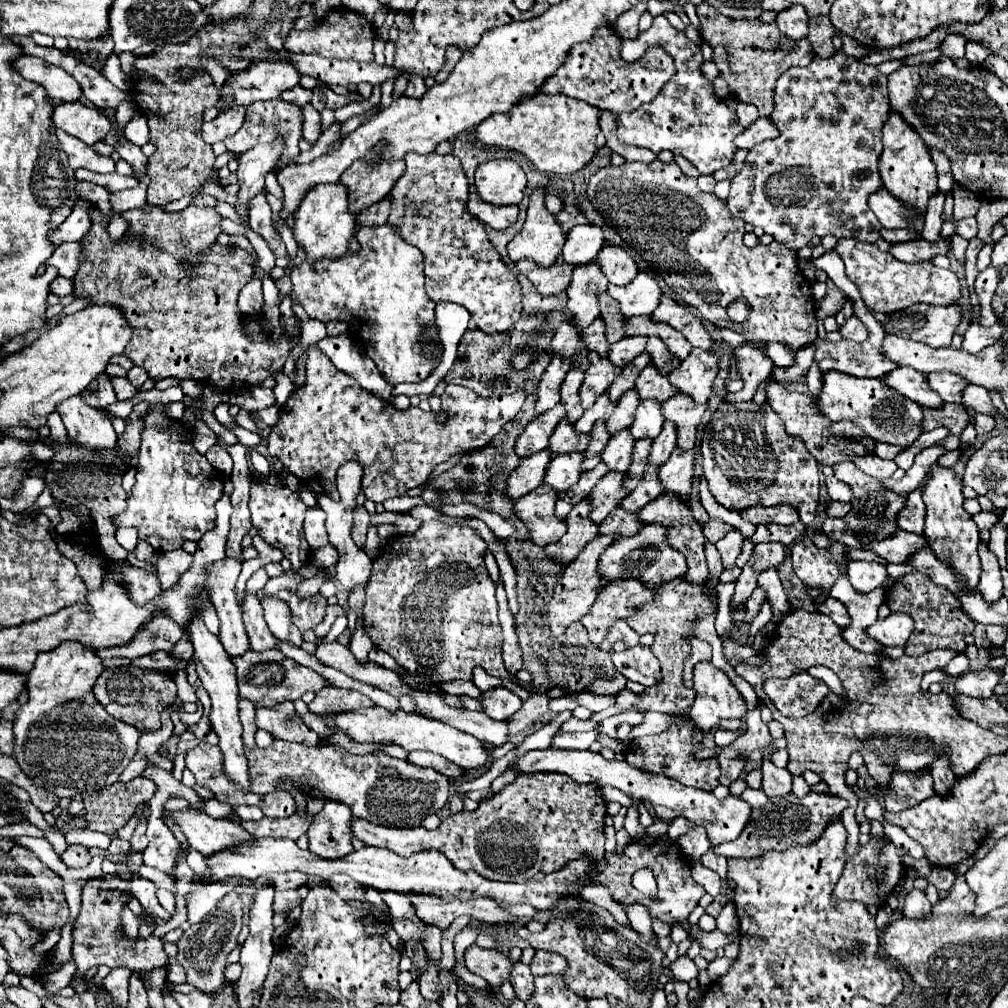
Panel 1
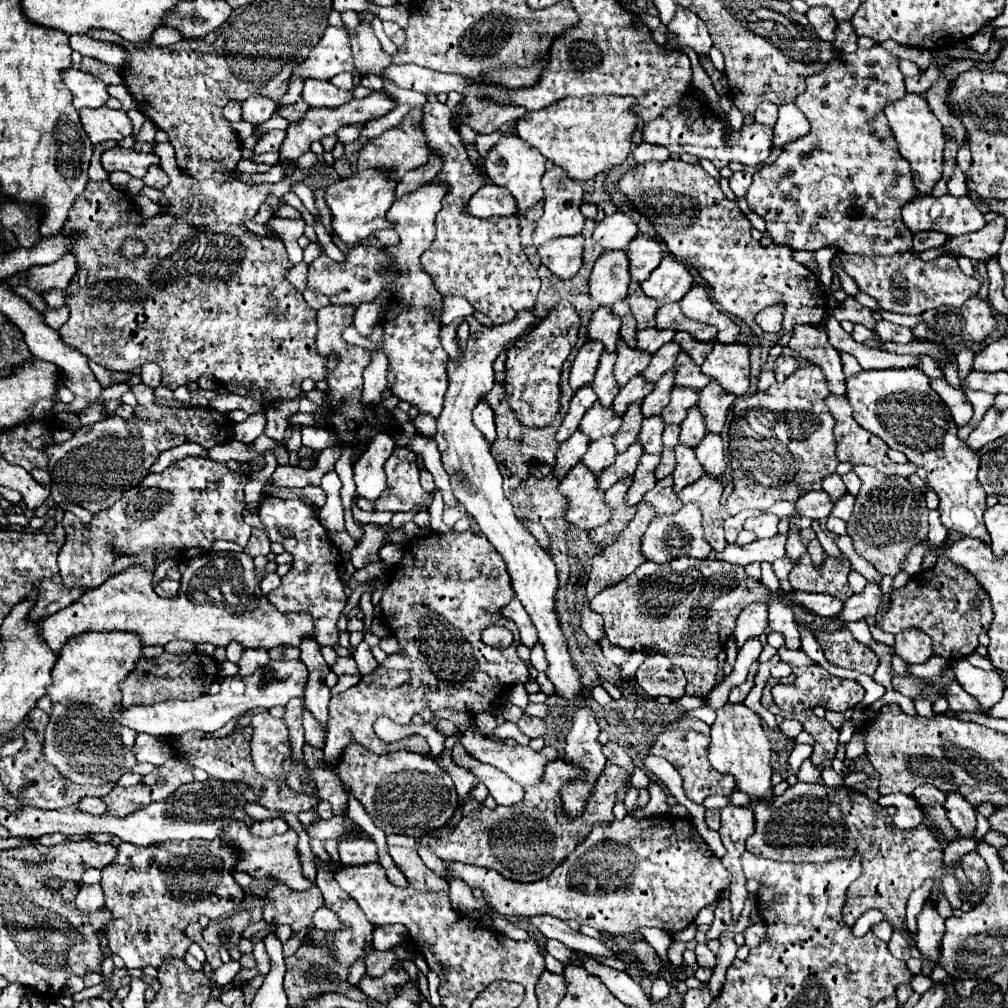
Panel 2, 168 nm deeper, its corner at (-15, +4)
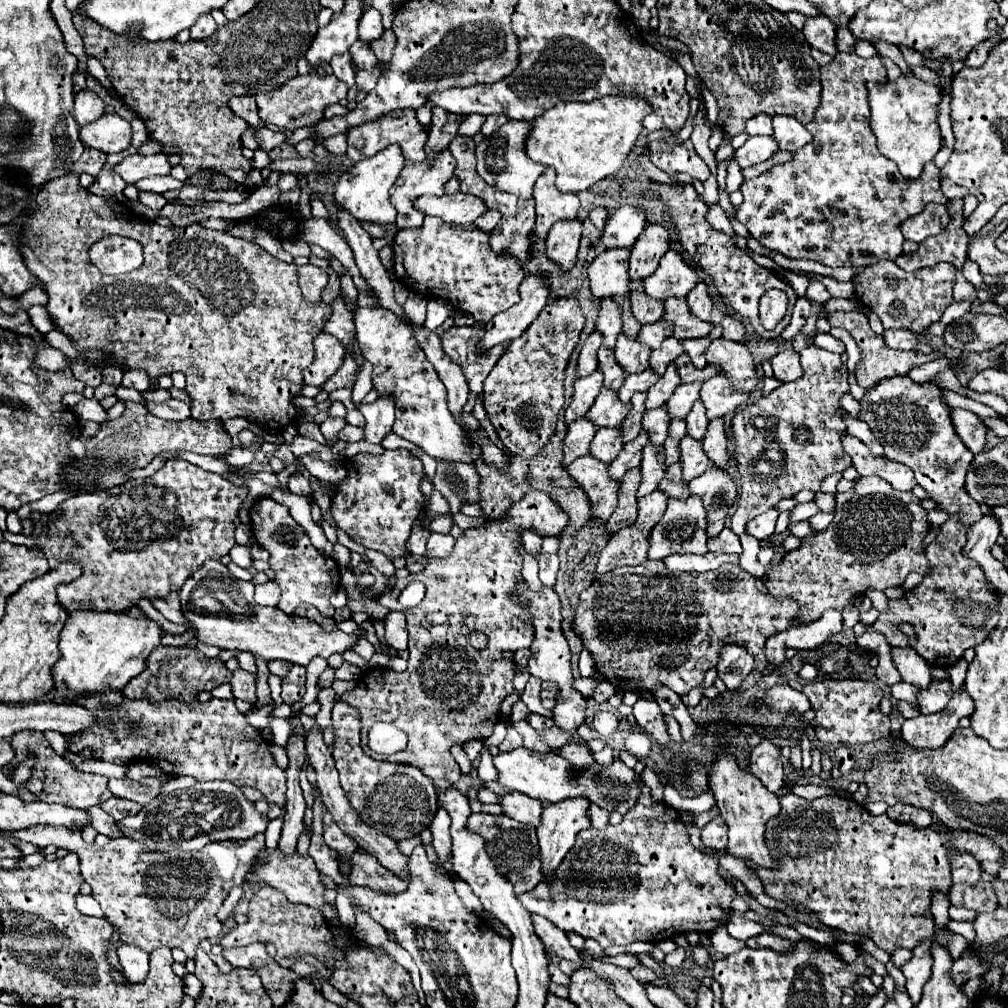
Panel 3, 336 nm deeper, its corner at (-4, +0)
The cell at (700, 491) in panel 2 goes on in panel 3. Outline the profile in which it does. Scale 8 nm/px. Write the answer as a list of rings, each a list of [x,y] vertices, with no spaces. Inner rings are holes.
[[[711,466],[705,474],[689,482],[689,492],[691,496],[703,498],[709,522],[707,534],[709,538],[717,536],[725,528],[725,516],[729,514],[729,508],[735,504],[737,484],[725,470]]]

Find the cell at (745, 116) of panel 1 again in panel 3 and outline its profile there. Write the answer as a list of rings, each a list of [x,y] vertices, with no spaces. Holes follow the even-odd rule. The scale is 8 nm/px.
[[[759,114],[759,116],[751,118],[751,120],[747,122],[747,134],[749,134],[749,136],[753,136],[753,134],[767,134],[767,136],[771,136],[771,134],[773,134],[771,116]]]

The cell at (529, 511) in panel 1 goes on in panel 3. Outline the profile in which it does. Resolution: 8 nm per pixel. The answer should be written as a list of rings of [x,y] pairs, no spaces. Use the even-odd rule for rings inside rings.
[[[587,454],[569,464],[567,470],[589,496],[595,518],[609,520],[609,516],[617,508],[617,490],[619,490],[619,480],[613,480],[609,476],[609,464],[599,462],[597,458]]]

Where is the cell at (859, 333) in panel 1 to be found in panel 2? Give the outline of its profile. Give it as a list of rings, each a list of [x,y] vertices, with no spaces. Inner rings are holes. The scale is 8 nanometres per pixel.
[[[886,320],[876,322],[874,332],[876,332],[878,338],[882,338],[884,342],[890,340],[890,342],[902,342],[902,344],[906,344],[906,342],[912,340],[912,332],[910,332],[910,328],[896,326],[896,324],[890,324],[890,322],[886,322]]]

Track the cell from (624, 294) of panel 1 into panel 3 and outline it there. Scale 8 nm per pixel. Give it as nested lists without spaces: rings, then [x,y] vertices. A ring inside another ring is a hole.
[[[669,250],[659,268],[643,280],[645,292],[657,300],[667,300],[671,296],[687,296],[695,284],[701,282],[695,268],[691,268],[677,250]]]

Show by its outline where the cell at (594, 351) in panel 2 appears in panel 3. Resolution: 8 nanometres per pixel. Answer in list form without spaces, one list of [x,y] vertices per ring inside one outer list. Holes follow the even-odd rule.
[[[597,330],[585,340],[581,354],[579,354],[579,364],[577,364],[579,376],[589,376],[591,372],[597,370],[597,350],[599,350],[601,342],[603,342],[603,336]]]

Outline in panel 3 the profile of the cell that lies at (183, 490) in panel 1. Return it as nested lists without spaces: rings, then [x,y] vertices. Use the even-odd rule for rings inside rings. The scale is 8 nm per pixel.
[[[169,460],[161,470],[157,470],[151,478],[145,478],[145,480],[131,480],[131,482],[125,482],[123,486],[113,486],[113,488],[105,488],[105,490],[97,490],[97,492],[91,492],[91,494],[83,494],[83,496],[73,496],[73,498],[67,498],[65,502],[59,504],[59,518],[57,520],[47,520],[47,530],[43,530],[39,536],[25,536],[25,534],[11,534],[11,532],[5,532],[5,540],[11,542],[11,544],[19,544],[19,546],[27,546],[27,548],[39,548],[49,566],[57,566],[59,562],[63,560],[69,560],[69,562],[77,562],[83,566],[83,576],[71,584],[63,584],[57,588],[59,592],[59,600],[63,606],[67,608],[73,608],[73,610],[79,610],[79,608],[91,608],[91,610],[105,610],[105,608],[113,608],[113,610],[123,610],[123,608],[129,608],[129,606],[137,606],[141,598],[147,598],[147,600],[157,600],[157,598],[163,598],[171,592],[181,592],[183,584],[197,572],[197,568],[201,568],[205,564],[205,560],[221,560],[223,556],[229,554],[229,550],[235,546],[235,518],[237,518],[237,512],[241,508],[241,504],[245,502],[247,498],[247,488],[239,488],[239,486],[233,486],[229,484],[223,476],[219,474],[213,474],[213,472],[207,472],[199,466],[193,466],[185,460]]]

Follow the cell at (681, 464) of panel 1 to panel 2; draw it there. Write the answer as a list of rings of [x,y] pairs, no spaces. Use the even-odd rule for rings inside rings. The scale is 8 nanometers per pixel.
[[[706,434],[706,438],[694,448],[694,454],[704,468],[704,474],[720,478],[726,470],[724,462],[724,446],[720,434]]]

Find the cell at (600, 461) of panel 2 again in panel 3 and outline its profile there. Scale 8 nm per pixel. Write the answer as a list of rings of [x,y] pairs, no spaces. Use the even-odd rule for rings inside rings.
[[[599,428],[591,442],[589,454],[601,462],[613,462],[621,448],[623,448],[621,428]]]

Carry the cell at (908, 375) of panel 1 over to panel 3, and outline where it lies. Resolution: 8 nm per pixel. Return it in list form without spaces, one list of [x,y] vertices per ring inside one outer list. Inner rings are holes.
[[[955,408],[951,418],[953,418],[955,430],[961,436],[961,440],[965,442],[965,446],[973,454],[979,454],[987,444],[987,428],[981,422],[981,418],[977,414],[973,414],[969,410],[961,410],[961,408]]]

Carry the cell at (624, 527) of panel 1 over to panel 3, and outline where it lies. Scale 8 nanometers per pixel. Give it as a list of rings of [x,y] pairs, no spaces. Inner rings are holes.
[[[673,464],[667,472],[667,476],[659,482],[659,490],[665,492],[665,496],[669,498],[687,498],[689,490],[687,490],[687,482],[681,480],[681,464]]]

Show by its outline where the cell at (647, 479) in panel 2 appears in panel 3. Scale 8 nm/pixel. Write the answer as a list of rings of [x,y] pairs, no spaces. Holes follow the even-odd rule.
[[[647,444],[643,448],[643,460],[641,460],[641,474],[643,474],[643,480],[641,480],[641,486],[637,490],[637,496],[647,496],[651,494],[653,490],[657,490],[659,482],[665,478],[665,452],[663,448],[655,446],[655,444]]]

